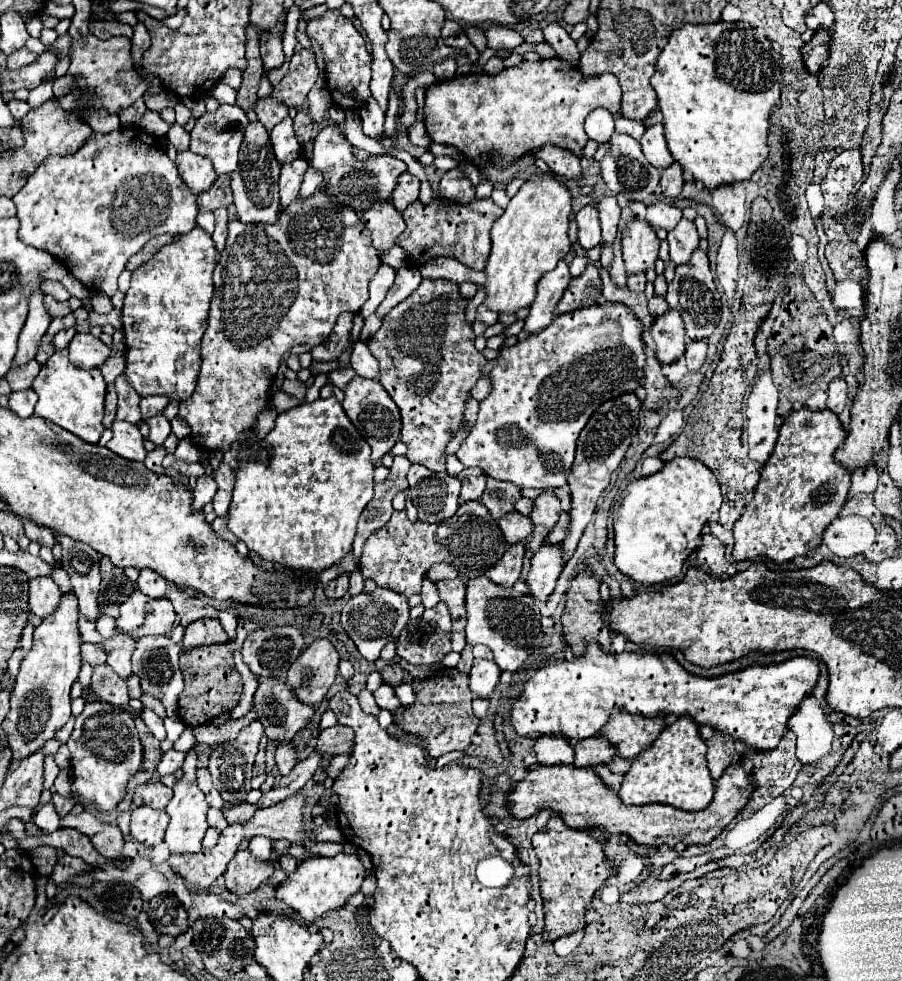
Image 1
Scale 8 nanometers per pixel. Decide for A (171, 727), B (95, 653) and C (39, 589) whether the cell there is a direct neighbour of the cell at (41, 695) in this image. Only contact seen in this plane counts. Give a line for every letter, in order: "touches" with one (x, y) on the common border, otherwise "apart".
A: apart
B: touches (80, 652)
C: touches (54, 610)

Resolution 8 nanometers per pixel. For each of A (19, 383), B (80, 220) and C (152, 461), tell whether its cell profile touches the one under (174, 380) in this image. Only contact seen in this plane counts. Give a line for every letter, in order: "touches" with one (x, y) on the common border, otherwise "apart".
A: apart
B: touches (186, 232)
C: apart

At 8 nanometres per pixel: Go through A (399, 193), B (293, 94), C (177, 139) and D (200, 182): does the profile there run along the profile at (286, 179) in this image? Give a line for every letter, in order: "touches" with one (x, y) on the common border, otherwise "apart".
A: apart
B: apart
C: apart
D: apart

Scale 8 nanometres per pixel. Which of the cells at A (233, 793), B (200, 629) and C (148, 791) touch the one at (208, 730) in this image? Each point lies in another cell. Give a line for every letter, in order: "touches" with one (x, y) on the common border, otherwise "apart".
A: touches (237, 733)
B: apart
C: apart

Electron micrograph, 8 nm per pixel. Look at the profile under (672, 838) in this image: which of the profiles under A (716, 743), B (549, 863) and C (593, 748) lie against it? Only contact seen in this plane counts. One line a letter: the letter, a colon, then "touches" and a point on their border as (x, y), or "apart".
A: touches (723, 771)
B: touches (567, 824)
C: touches (582, 767)

